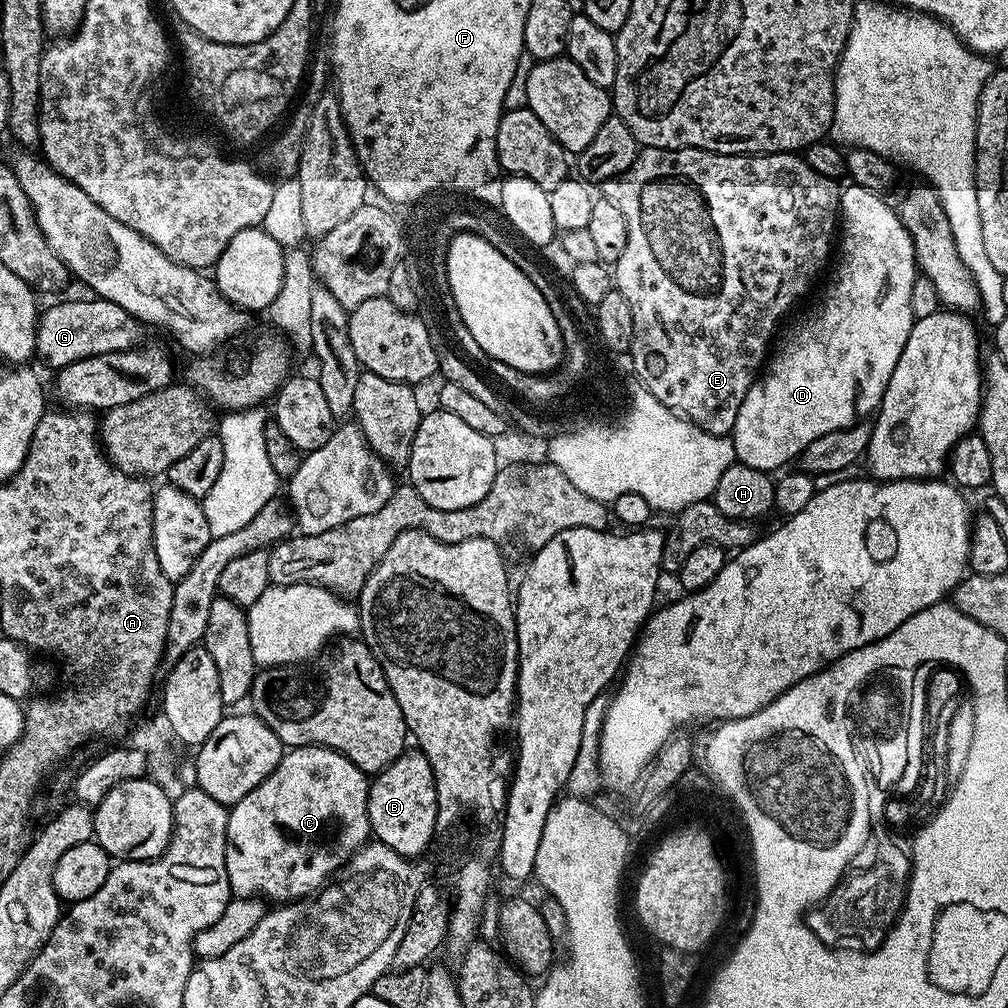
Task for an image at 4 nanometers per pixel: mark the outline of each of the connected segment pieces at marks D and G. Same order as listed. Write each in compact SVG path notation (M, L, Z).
M855 186L841 191L839 219L842 231L834 260L836 273L824 292L824 301L816 308L817 313L810 313L785 338L776 357L774 352L762 375L752 383L746 398L742 398L738 418L730 433L739 463L754 466L754 470L775 473L775 468L791 460L793 463L800 457L814 438L822 438L822 434L830 434L834 430L853 428L879 409L890 374L894 374L894 366L898 366L898 358L902 358L906 338L910 338L914 319L910 290L914 290L918 275L916 251L910 234L899 213L893 207L891 209L882 197L879 191Z
M88 298L92 300L64 300L61 304L52 304L39 313L36 321L35 355L44 359L59 370L80 359L107 352L126 351L137 343L142 325L122 306L109 300Z

